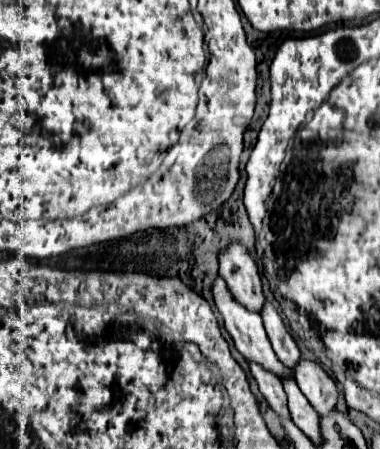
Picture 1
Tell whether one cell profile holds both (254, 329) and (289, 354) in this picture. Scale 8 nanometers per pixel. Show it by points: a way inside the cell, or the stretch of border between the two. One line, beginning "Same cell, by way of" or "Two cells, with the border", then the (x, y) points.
Two cells, with the border (260, 313), (266, 334), (276, 356), (280, 359), (280, 362), (284, 363), (284, 366), (293, 369)

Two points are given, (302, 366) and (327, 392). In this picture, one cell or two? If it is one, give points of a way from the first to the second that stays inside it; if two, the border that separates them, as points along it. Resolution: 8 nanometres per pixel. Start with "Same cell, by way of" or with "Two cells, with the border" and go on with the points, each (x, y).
Same cell, by way of (315, 372)

